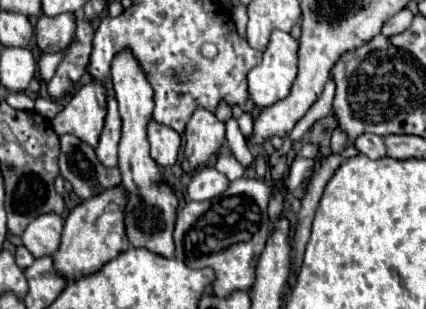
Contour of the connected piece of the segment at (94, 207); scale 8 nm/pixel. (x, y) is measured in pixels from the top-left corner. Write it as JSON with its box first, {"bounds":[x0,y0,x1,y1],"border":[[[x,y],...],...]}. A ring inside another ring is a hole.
{"bounds":[55,185,129,279],"border":[[[121,185],[109,187],[109,191],[103,191],[101,195],[93,195],[93,199],[85,199],[79,205],[75,205],[65,219],[65,229],[61,237],[61,245],[55,251],[55,269],[65,275],[67,279],[77,279],[89,273],[99,271],[107,261],[117,257],[119,251],[111,251],[105,245],[105,237],[109,233],[119,233],[123,237],[123,249],[129,249],[129,241],[125,235],[125,221],[123,221],[123,211],[125,211],[127,195]]]}

